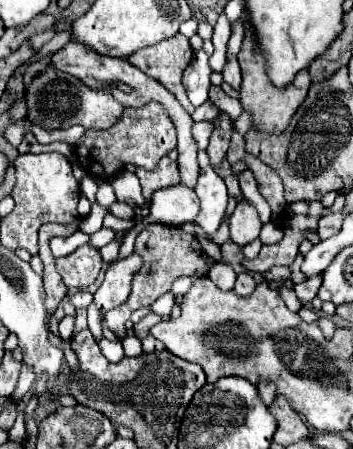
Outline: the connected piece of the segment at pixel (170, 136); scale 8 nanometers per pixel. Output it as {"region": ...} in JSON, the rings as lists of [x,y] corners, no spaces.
{"region":[[[151,103],[141,109],[125,107],[119,121],[107,131],[85,131],[81,141],[75,145],[75,155],[87,175],[111,179],[125,165],[141,165],[145,169],[155,169],[159,159],[171,149],[175,149],[175,145],[175,125],[171,123],[169,113],[163,109],[163,105]]]}

